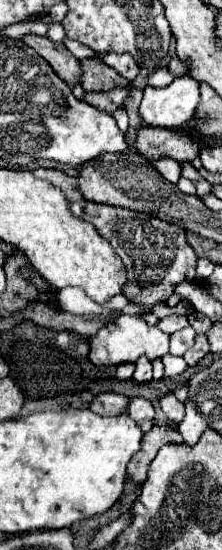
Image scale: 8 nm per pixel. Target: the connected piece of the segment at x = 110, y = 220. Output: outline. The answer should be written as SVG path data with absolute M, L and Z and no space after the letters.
M37 168L33 174L41 180L49 180L53 186L59 186L71 206L71 212L75 218L89 220L97 232L117 250L121 256L125 268L127 268L127 286L125 294L133 298L133 302L151 306L155 302L165 302L171 296L171 288L179 282L185 280L195 280L195 266L197 266L197 254L195 250L187 244L187 234L183 226L169 224L161 218L155 218L145 212L133 212L125 208L115 208L115 206L105 206L105 204L93 204L87 202L77 186L75 178L67 176L61 170L51 170L51 168Z

